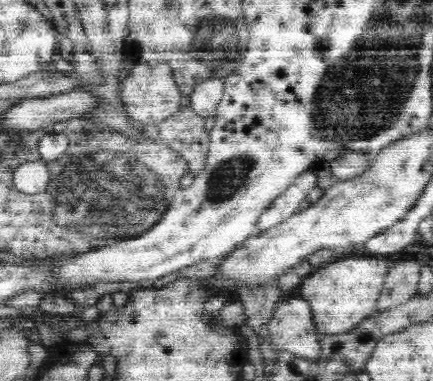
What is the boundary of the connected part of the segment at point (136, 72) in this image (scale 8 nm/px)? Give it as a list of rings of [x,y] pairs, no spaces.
[[[161,60],[157,64],[135,63],[125,71],[124,85],[120,93],[122,101],[126,105],[127,114],[135,121],[147,125],[157,125],[161,121],[168,120],[181,106],[183,96],[175,83],[173,68],[167,60]]]

